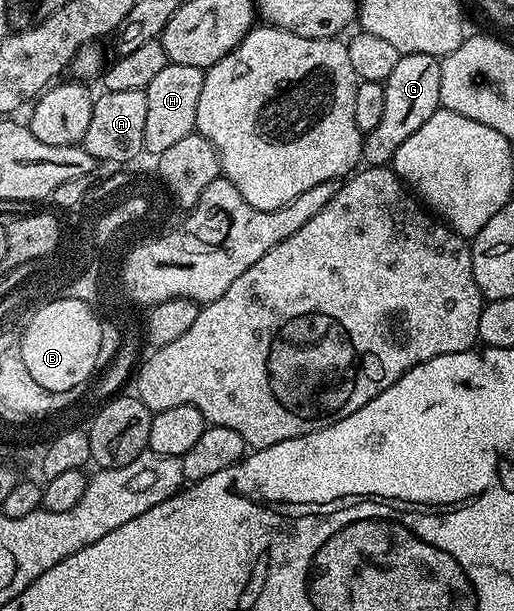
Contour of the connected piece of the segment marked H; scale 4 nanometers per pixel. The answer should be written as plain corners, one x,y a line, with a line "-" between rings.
166,62
164,69
153,81
148,81
145,92
148,97
148,114
144,120
143,148
157,157
164,149
195,134
196,105
200,105
200,89
204,89
205,70
196,65
180,65

